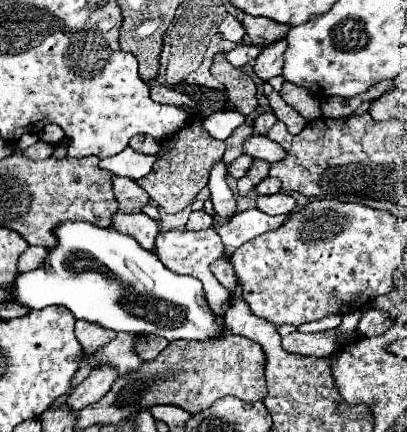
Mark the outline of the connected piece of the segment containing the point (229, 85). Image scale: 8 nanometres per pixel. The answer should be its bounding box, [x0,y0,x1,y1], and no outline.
[211,55,257,115]

